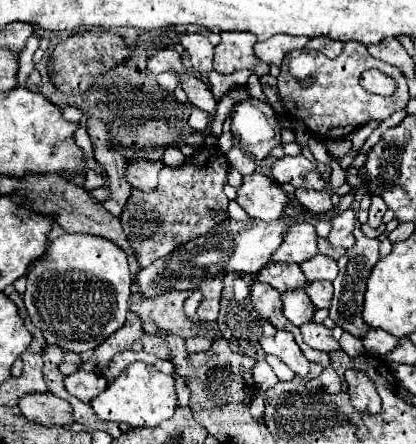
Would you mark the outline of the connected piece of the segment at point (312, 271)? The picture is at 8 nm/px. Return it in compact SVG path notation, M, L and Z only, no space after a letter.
M318 253L314 255L312 259L308 259L306 263L300 263L304 275L308 281L320 281L320 279L326 279L326 281L334 281L338 277L338 265L334 259Z

